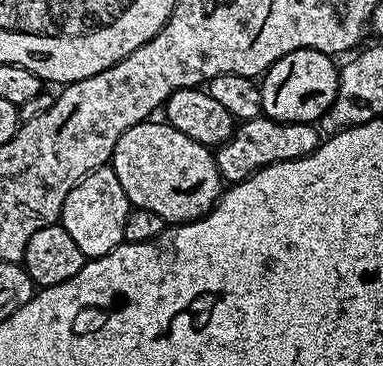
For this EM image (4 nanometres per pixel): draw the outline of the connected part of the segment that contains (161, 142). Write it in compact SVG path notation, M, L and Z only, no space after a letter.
M147 121L132 125L116 141L112 166L131 208L139 207L156 213L167 224L190 223L214 208L222 196L224 180L214 160L214 151L184 137L165 121Z

